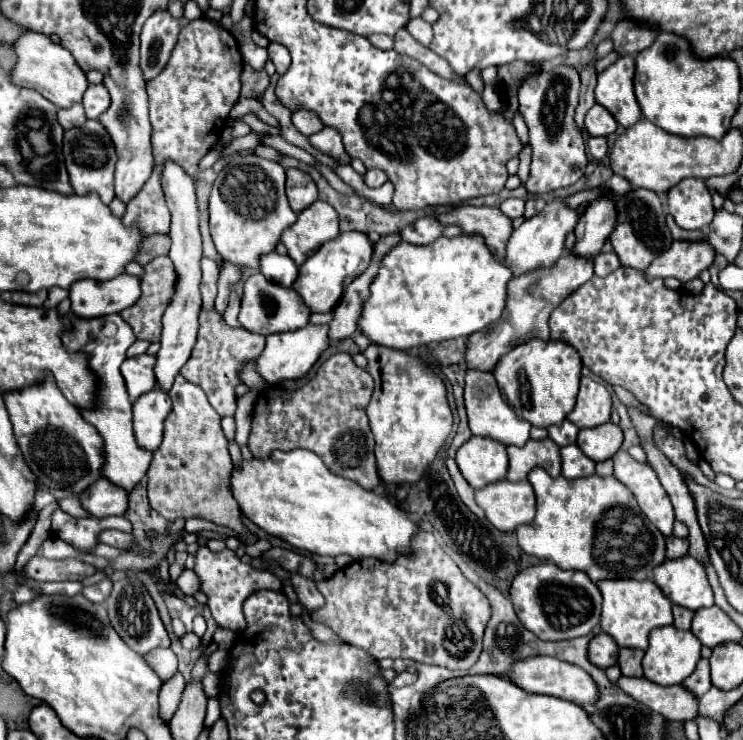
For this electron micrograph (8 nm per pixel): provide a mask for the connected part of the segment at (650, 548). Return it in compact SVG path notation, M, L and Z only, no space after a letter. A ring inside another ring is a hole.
M543 468L529 472L537 496L533 524L519 526L517 538L523 552L547 560L565 570L583 570L591 582L605 578L647 580L665 560L665 536L639 512L637 500L627 486L613 476L567 480L551 478Z

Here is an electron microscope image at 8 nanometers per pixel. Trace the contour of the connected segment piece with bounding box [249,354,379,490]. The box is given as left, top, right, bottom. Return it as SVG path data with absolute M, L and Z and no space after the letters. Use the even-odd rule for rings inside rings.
M335 354L325 364L321 364L315 378L311 378L297 392L275 388L275 390L263 390L259 394L259 398L255 400L255 408L253 408L253 428L249 436L249 448L255 458L267 458L273 450L307 448L315 452L331 472L357 482L365 490L377 490L379 476L377 476L377 466L375 466L375 456L373 456L375 440L369 430L369 420L365 414L371 394L373 394L373 380L369 372L355 366L351 354Z

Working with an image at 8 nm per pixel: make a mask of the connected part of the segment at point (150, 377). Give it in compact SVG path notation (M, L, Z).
M141 354L135 358L125 360L125 364L121 366L121 374L125 378L127 384L127 392L129 398L135 402L141 394L149 392L155 388L155 374L153 374L153 366L155 366L155 356L149 354Z

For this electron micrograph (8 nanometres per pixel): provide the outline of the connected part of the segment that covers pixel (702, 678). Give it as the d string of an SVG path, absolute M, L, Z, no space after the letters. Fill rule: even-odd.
M699 660L695 672L683 680L681 684L683 688L687 688L693 696L701 698L709 688L711 688L711 678L709 678L709 660Z

